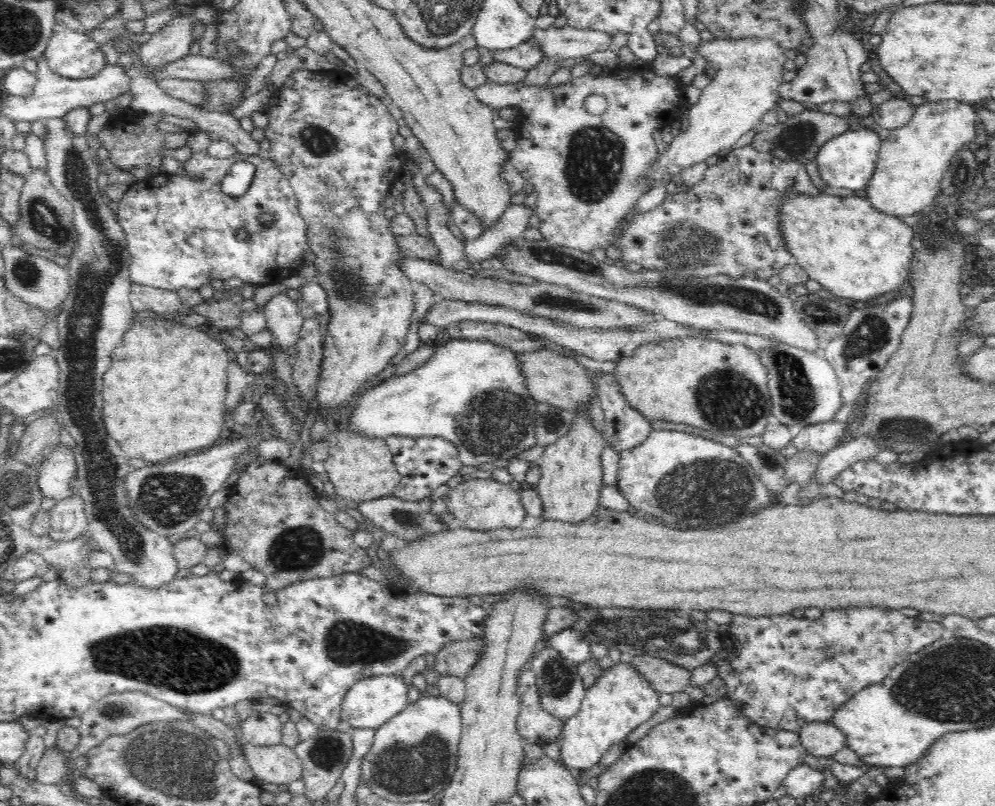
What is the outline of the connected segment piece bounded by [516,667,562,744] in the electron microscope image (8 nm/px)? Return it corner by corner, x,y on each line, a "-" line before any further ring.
527,667
519,675
516,684
516,696
521,703
517,718
518,734
527,742
536,744
558,740
562,724
541,709
535,674

